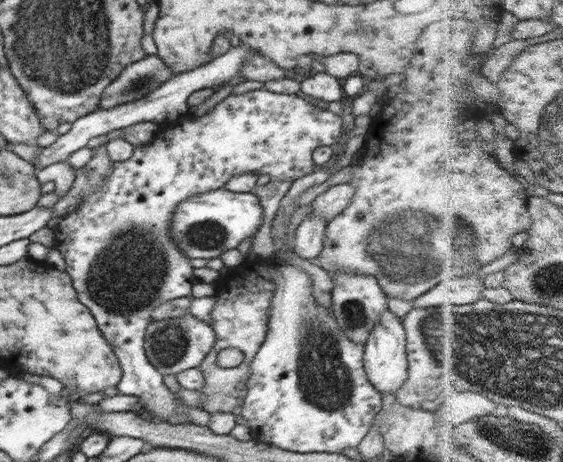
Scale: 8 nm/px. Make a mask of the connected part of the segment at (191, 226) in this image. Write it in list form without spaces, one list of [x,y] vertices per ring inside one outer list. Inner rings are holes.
[[[223,187],[183,200],[174,211],[170,238],[176,240],[186,258],[215,259],[255,235],[262,221],[263,208],[256,193],[232,192]]]

